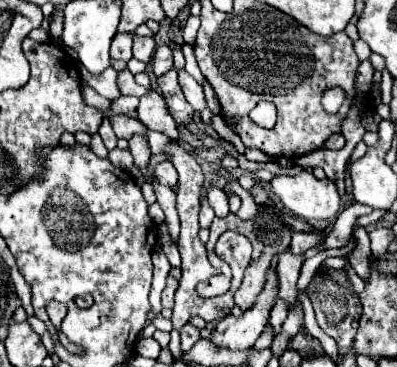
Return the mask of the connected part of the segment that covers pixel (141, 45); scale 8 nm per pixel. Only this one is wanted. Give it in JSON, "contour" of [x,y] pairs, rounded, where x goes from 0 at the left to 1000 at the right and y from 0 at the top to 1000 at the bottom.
{"contour":[[[340,98],[335,109],[335,158],[345,158],[350,169],[375,169],[385,142],[390,142],[390,109],[380,98]]]}

